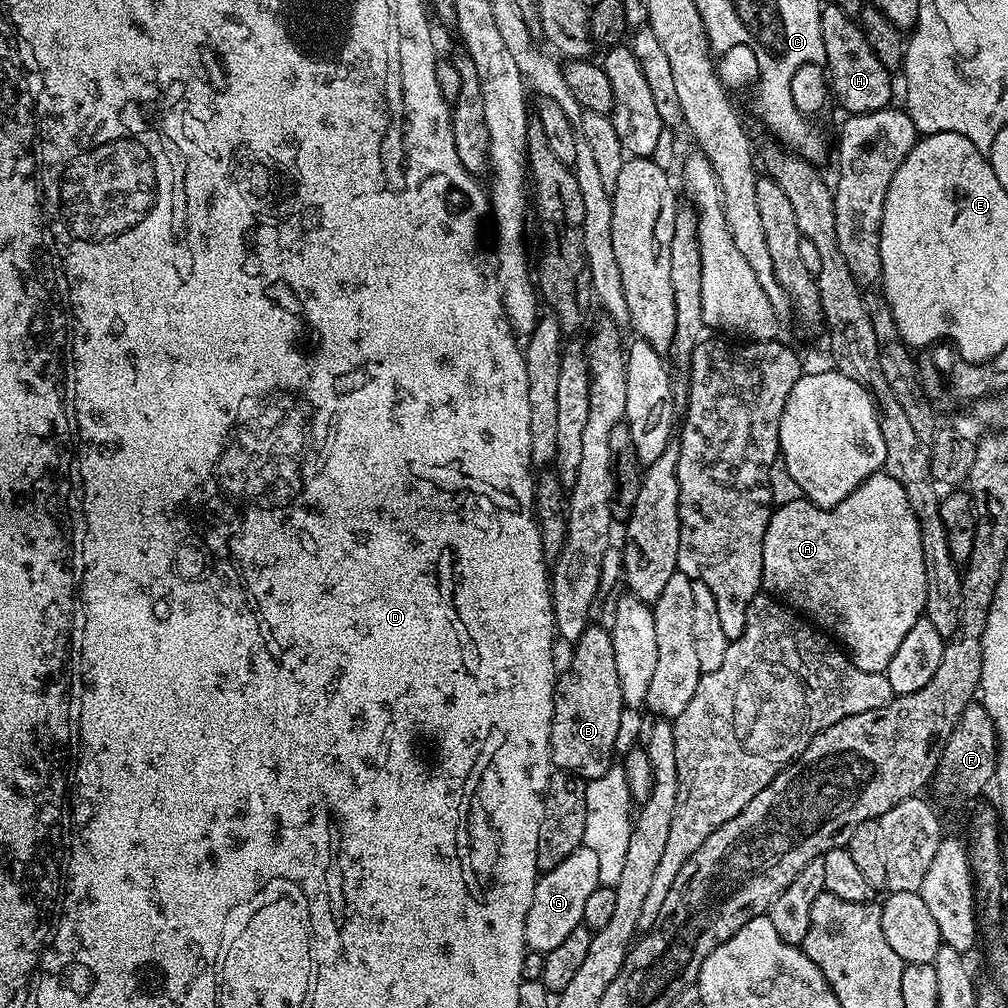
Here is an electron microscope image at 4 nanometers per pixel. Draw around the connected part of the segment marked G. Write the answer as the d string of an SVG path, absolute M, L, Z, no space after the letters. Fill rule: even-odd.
M586 847L575 848L566 858L551 865L548 872L539 877L534 886L534 902L530 902L530 910L526 914L525 945L533 952L549 952L576 928L584 923L586 902L590 894L600 887L598 880L598 857L594 850Z

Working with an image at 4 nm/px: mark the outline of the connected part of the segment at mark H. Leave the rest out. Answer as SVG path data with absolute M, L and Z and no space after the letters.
M831 2L821 7L820 21L822 46L826 46L826 76L834 100L845 108L845 113L853 116L889 107L893 103L894 76L886 66L882 66L882 62L878 62L874 50L870 50L870 42L866 42L863 27Z

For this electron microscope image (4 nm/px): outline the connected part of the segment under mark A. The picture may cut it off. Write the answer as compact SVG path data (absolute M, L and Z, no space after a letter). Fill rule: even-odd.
M879 472L868 478L862 486L856 487L846 499L835 504L833 508L820 508L803 498L777 507L766 526L762 542L762 578L765 593L779 598L789 608L807 617L815 627L835 637L847 652L848 659L854 666L858 666L858 670L887 673L890 658L894 658L902 638L906 638L910 626L914 626L914 622L918 622L924 616L926 602L926 570L922 567L922 538L918 530L918 518L910 506L910 498L906 498L906 490L896 479L890 478L885 472Z

